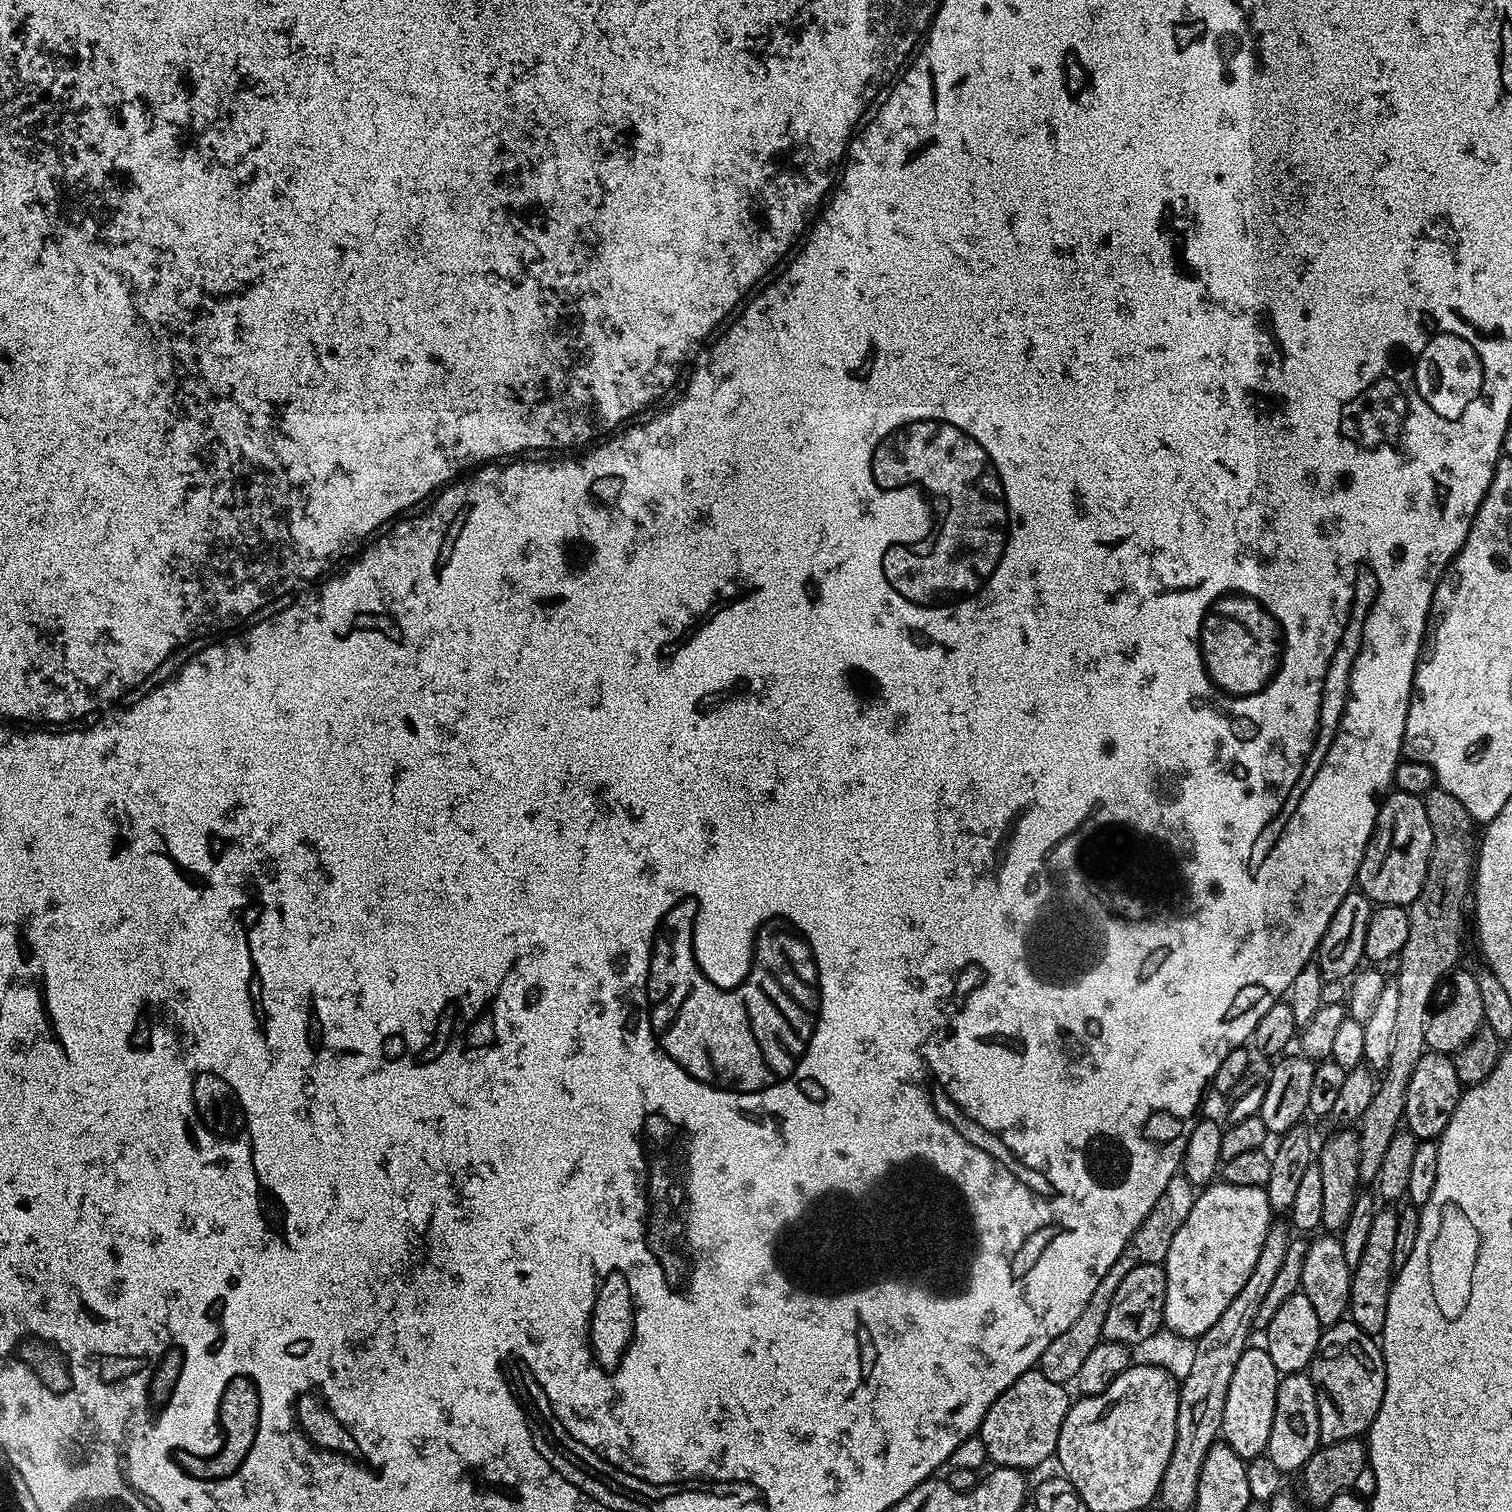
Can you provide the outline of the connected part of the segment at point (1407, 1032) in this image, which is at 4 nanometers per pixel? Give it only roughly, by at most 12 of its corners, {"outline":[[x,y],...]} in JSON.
{"outline":[[1439,786],[1407,905],[1389,1064],[1358,1121],[1361,1181],[1401,1131],[1432,995],[1461,963],[1478,825]]}

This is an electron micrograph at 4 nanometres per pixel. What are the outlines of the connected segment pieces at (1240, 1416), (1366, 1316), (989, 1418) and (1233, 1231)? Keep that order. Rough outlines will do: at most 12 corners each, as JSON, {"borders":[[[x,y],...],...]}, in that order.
{"borders":[[[1245,1348],[1226,1390],[1223,1443],[1265,1455],[1278,1373]],[[1377,1211],[1347,1315],[1373,1338],[1386,1326],[1398,1216]],[[1033,1370],[986,1410],[993,1465],[1052,1460],[1069,1389]],[[1212,1182],[1163,1263],[1163,1323],[1195,1341],[1246,1286],[1274,1211]]]}

